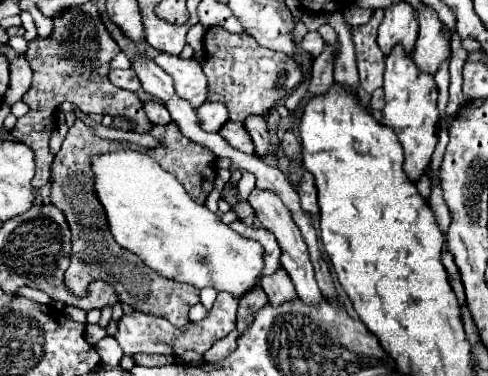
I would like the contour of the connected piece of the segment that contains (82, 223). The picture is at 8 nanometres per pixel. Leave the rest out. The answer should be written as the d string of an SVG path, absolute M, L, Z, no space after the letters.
M76 120L68 136L64 138L60 152L54 156L50 200L56 208L64 212L68 226L72 230L72 262L70 268L66 270L64 284L72 292L72 296L86 296L88 284L96 278L102 278L116 288L124 304L130 304L138 312L166 318L172 326L182 328L188 324L188 310L196 302L200 302L200 290L188 284L176 284L174 280L172 282L166 280L158 272L152 272L146 264L140 264L138 256L132 256L132 252L120 248L114 242L112 234L108 232L106 214L92 188L92 170L90 170L92 156L126 148L128 148L126 142L98 138L96 134L90 132L90 128L84 126L82 120Z

